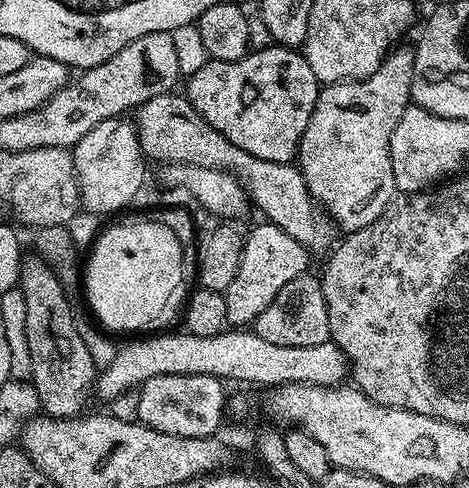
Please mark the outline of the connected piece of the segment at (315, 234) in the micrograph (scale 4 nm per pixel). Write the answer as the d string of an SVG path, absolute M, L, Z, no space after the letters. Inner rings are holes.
M176 91L164 92L136 105L135 123L141 150L150 161L158 160L161 166L230 172L244 186L252 207L254 204L268 223L279 226L279 230L287 230L287 234L291 234L291 238L295 238L295 242L303 245L310 254L328 253L334 247L339 236L338 229L329 219L329 213L307 190L307 182L296 163L267 162L263 158L255 158L255 154L247 154L247 150L239 150L235 142L227 142L219 130L205 123L195 106L191 106L188 96Z

